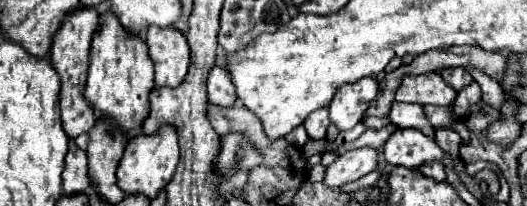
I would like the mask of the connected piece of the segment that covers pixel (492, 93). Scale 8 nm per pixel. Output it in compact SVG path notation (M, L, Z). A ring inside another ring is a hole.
M469 70L473 80L479 82L481 86L481 92L483 92L483 102L489 104L491 108L495 110L501 110L501 106L507 102L505 94L503 94L503 88L499 86L499 82L495 78L487 78L485 74L481 74L479 70Z

